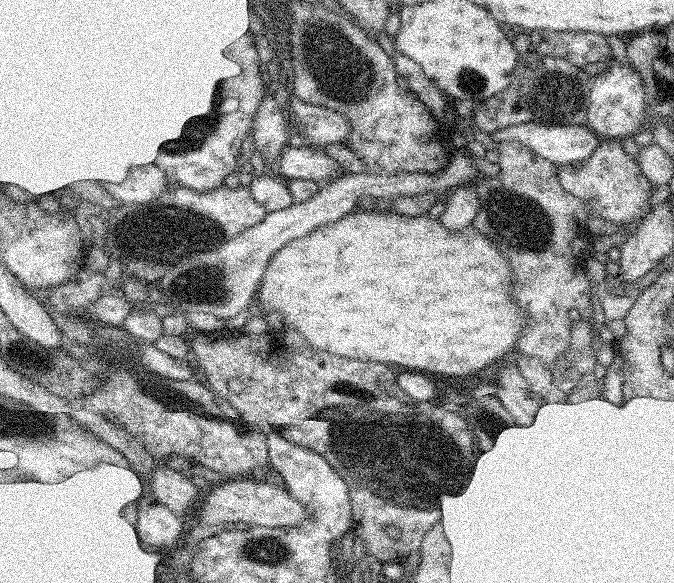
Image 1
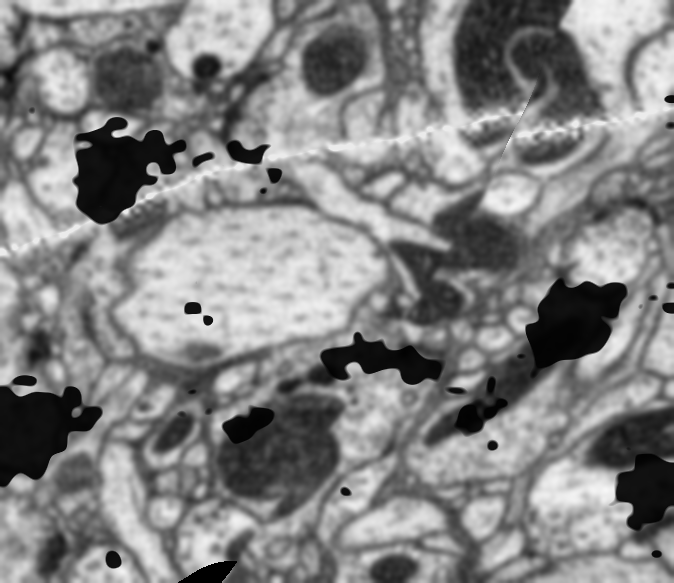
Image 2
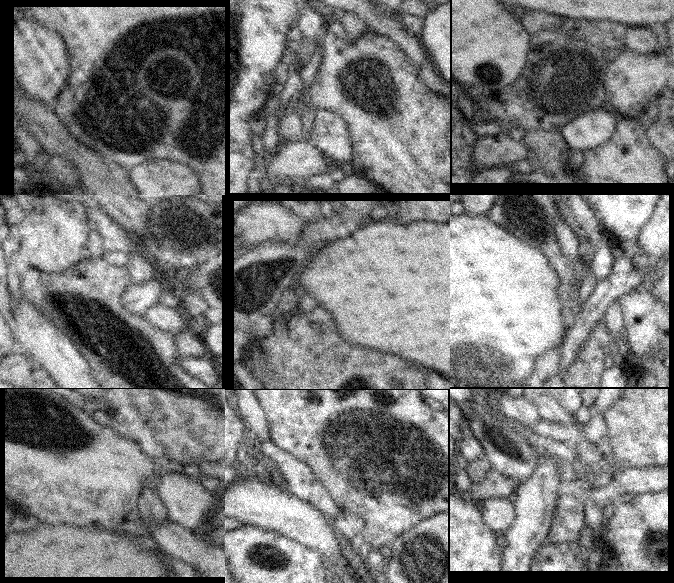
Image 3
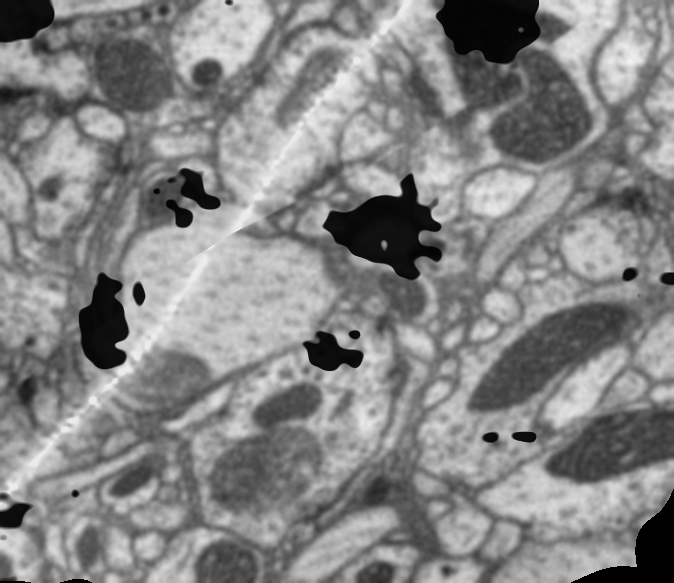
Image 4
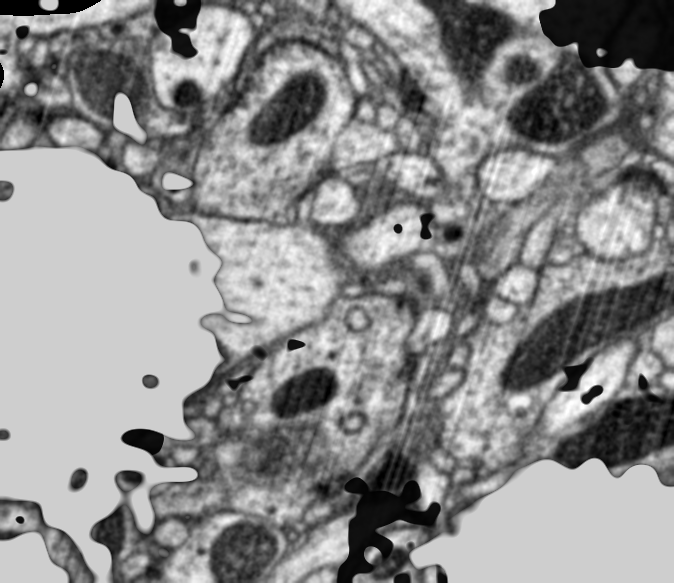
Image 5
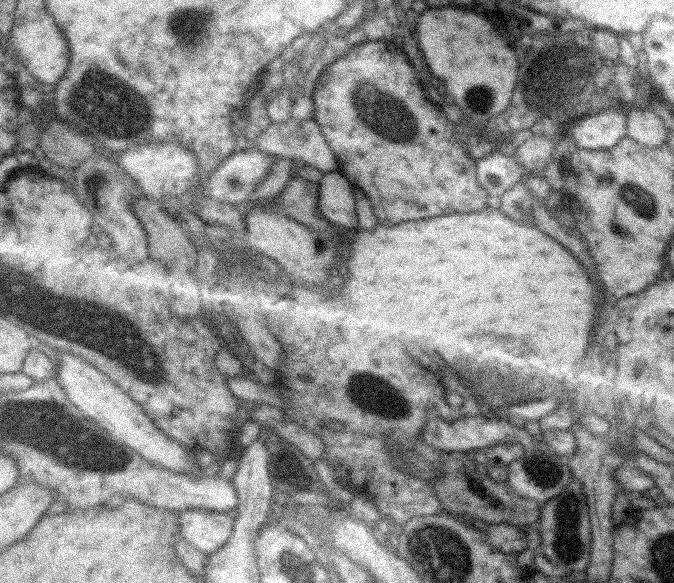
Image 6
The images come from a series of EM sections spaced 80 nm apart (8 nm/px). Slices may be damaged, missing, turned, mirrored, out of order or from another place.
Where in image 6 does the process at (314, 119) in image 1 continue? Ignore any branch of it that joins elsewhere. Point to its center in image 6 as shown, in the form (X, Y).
(294, 140)

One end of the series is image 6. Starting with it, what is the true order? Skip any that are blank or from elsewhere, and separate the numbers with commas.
6, 5, 4, 3, 2, 1

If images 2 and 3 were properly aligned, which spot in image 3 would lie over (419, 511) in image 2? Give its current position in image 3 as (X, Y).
(234, 496)

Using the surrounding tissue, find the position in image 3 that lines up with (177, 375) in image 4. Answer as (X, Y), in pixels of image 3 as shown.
(471, 358)

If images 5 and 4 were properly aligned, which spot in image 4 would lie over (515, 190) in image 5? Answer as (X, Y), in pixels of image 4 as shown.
(495, 206)

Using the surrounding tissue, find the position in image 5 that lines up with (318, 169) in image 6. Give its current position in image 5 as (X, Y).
(348, 171)

